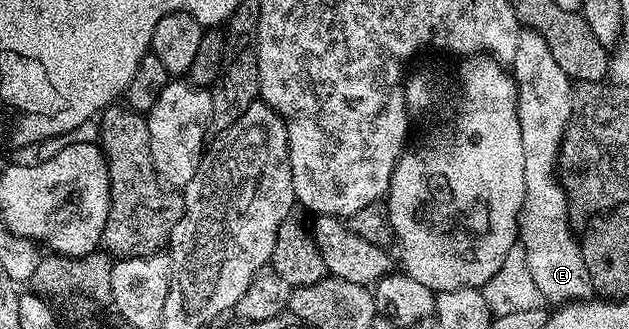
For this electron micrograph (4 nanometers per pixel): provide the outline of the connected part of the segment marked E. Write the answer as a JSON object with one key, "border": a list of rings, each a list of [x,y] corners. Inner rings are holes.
{"border":[[[525,27],[519,35],[516,53],[511,64],[511,74],[517,87],[517,112],[519,113],[520,133],[522,134],[523,167],[524,167],[524,197],[517,218],[518,238],[523,245],[526,264],[531,277],[535,280],[544,300],[553,301],[555,305],[568,302],[580,302],[592,298],[595,293],[591,273],[587,263],[583,261],[580,242],[573,235],[569,225],[571,220],[568,210],[568,199],[564,186],[561,184],[557,158],[560,155],[562,137],[565,135],[566,125],[573,112],[573,83],[569,75],[559,68],[554,57],[552,44],[545,39],[535,27]]]}

